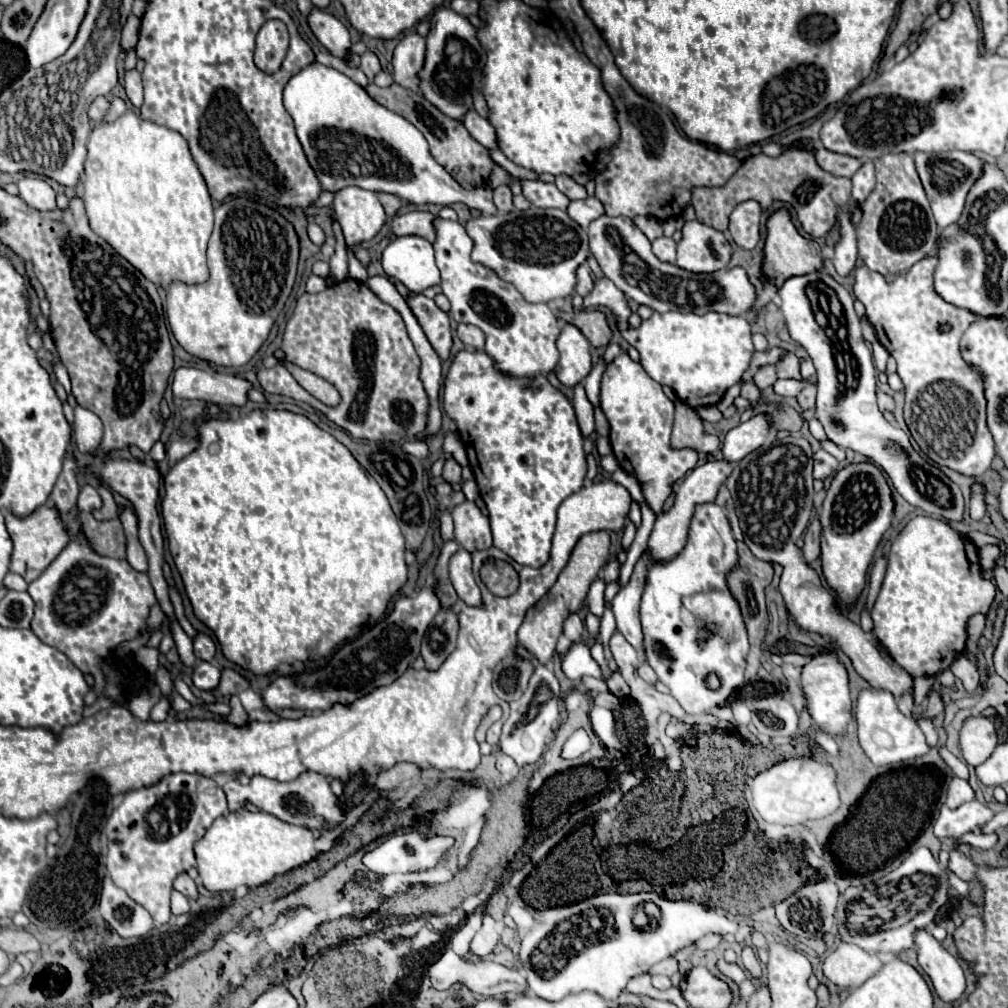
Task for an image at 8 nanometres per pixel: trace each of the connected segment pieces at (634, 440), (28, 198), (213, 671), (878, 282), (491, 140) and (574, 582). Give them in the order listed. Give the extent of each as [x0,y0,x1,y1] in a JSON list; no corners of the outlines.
[[599,351,697,513],[17,177,55,211],[193,661,221,691],[853,257,995,477],[463,109,497,149],[517,531,609,665]]

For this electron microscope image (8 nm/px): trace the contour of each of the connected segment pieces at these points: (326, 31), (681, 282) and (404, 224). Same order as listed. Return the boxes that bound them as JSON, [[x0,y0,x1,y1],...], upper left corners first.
[[307,9,351,63],[589,217,755,315],[391,211,435,241]]

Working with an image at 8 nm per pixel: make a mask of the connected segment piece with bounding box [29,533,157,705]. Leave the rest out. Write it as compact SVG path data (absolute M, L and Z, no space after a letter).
M83 533L75 541L71 541L57 559L43 571L39 579L29 583L29 595L35 601L35 617L31 621L31 631L47 645L59 649L67 655L67 659L81 669L83 673L91 673L95 677L95 691L85 695L85 705L93 705L99 693L105 687L103 665L113 657L113 649L123 643L139 637L139 631L145 629L145 621L149 615L149 607L157 603L155 593L151 589L147 573L137 573L127 565L127 561L111 559L111 557L95 557L91 549L87 549L87 541L83 541Z

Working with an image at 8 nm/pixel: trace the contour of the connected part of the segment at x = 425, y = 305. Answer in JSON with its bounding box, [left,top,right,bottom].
[407,295,451,361]

